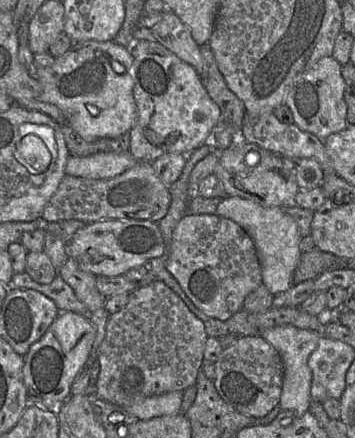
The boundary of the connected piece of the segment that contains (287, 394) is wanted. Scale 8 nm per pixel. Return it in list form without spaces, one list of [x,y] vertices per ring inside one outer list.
[[[281,325],[264,330],[260,336],[269,342],[280,354],[283,362],[283,378],[278,406],[281,411],[306,412],[312,403],[310,386],[312,372],[308,367],[308,358],[317,347],[322,332],[297,328],[293,325]]]

